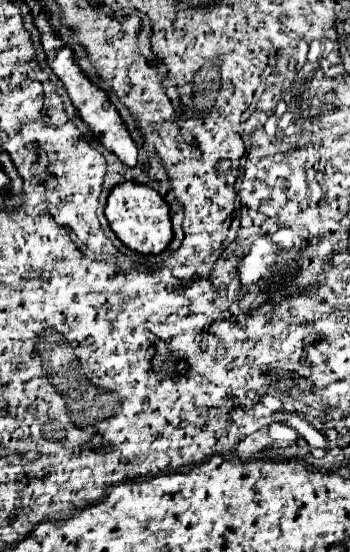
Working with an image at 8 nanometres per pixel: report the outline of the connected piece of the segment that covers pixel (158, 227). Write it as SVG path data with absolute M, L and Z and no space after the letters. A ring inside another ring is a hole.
M124 182L124 184L116 186L108 196L106 218L108 218L114 234L122 240L122 244L138 254L146 254L146 256L160 254L172 242L170 208L164 202L164 198L148 186L142 186L136 182Z

